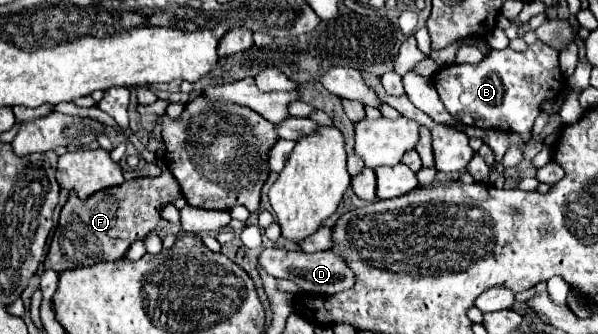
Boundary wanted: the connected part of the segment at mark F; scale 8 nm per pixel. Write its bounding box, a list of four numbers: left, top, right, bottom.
[44,169,182,273]

